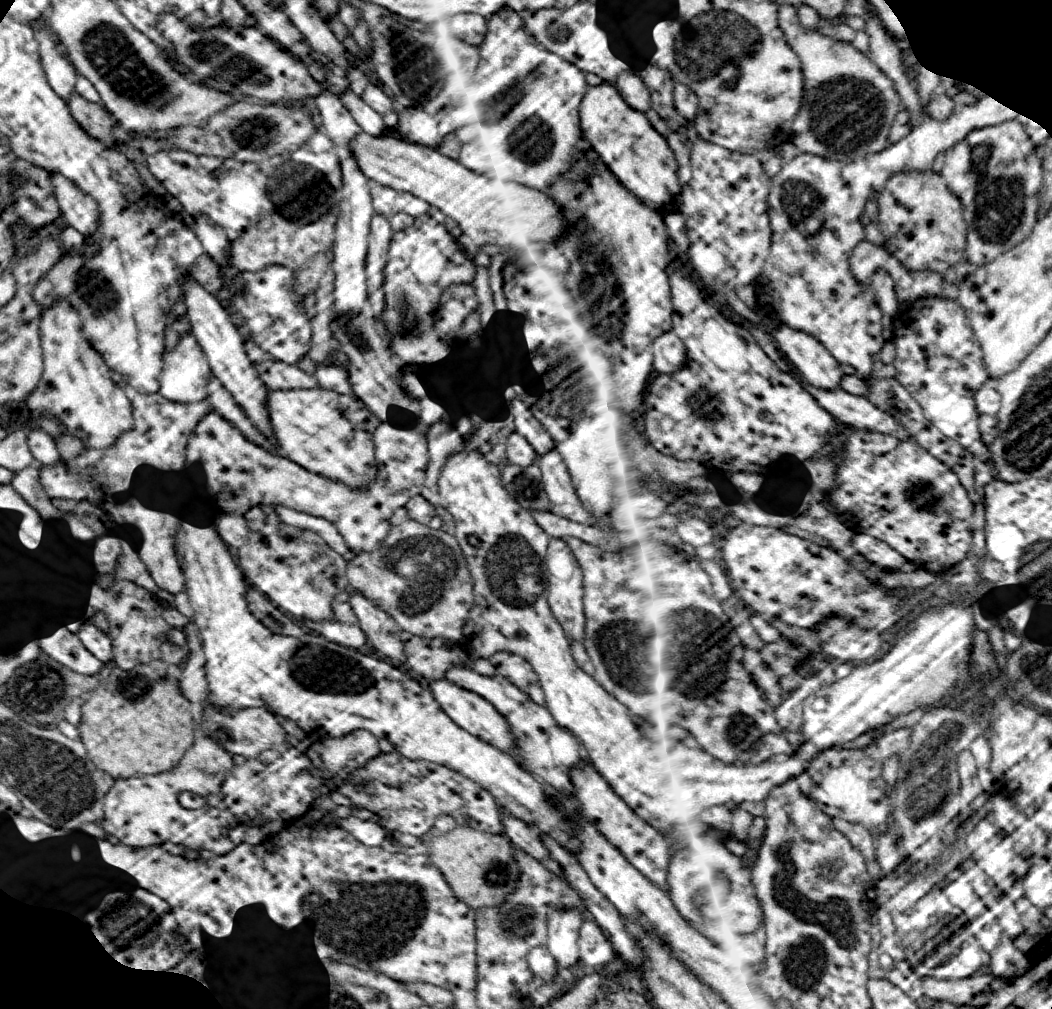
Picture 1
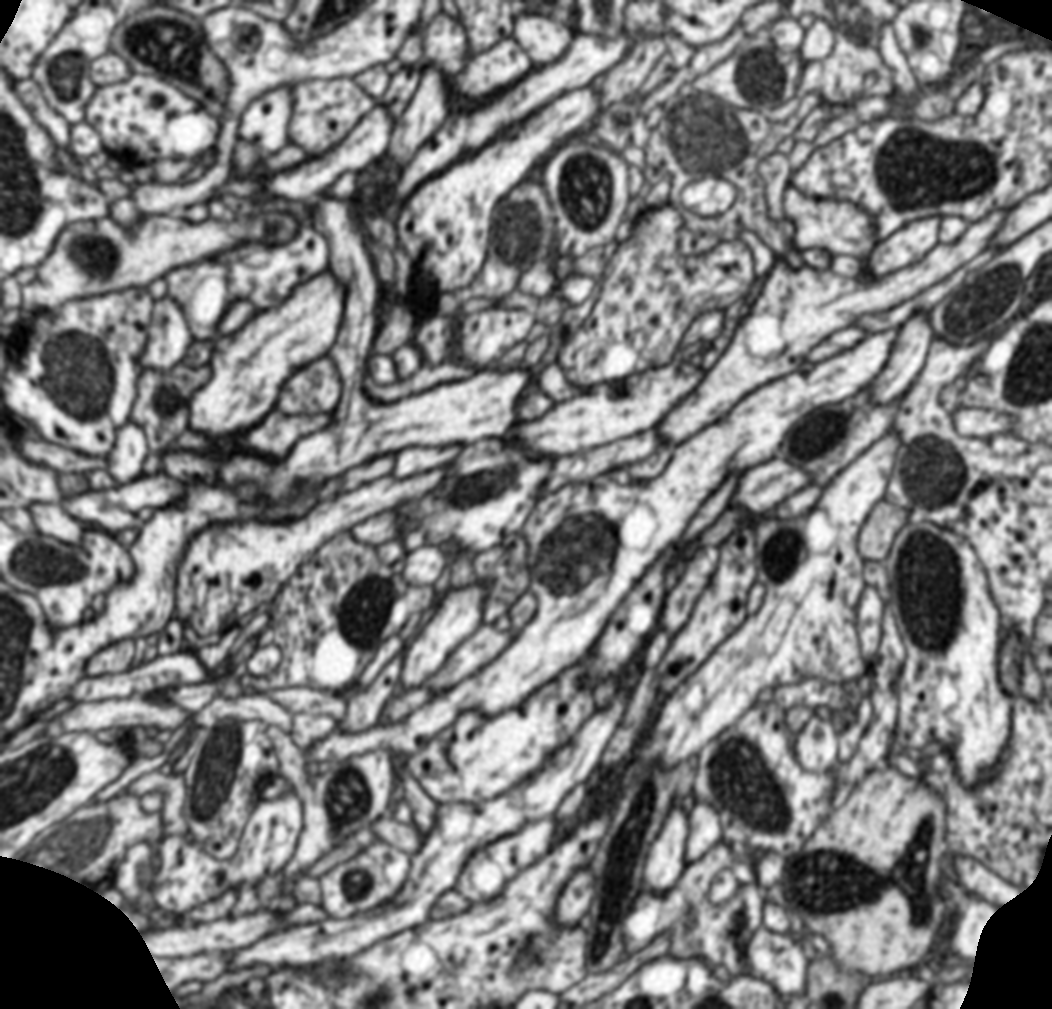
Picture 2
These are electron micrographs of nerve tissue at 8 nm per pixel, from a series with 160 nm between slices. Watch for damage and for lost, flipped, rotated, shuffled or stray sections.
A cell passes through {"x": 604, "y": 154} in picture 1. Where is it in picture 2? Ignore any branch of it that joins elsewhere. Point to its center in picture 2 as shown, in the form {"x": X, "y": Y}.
{"x": 251, "y": 365}

